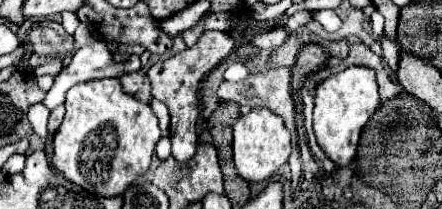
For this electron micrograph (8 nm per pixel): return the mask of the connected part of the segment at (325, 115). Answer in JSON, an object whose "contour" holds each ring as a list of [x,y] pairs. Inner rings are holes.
{"contour":[[[347,67],[345,71],[331,75],[329,79],[317,85],[315,109],[313,109],[313,133],[323,153],[337,167],[347,167],[353,161],[357,153],[361,129],[375,113],[379,103],[381,101],[377,93],[377,81],[373,71],[369,71],[369,67]]]}

